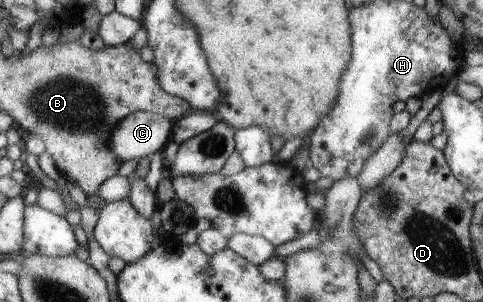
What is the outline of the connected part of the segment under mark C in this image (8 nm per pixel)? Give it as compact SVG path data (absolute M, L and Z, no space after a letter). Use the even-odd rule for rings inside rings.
M140 111L132 112L124 120L120 120L116 132L112 132L110 138L110 150L116 154L120 162L135 158L150 157L154 152L163 152L167 144L172 140L170 132L173 132L174 121L168 120L165 113Z

